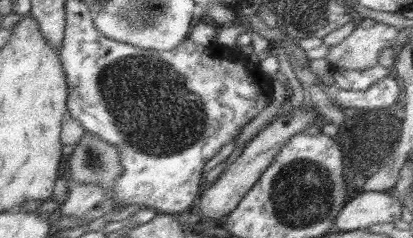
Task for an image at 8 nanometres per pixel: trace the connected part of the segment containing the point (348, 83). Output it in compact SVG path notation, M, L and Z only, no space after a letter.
M375 65L367 70L347 70L344 68L333 68L335 88L350 91L366 91L377 80L389 76L392 68Z

